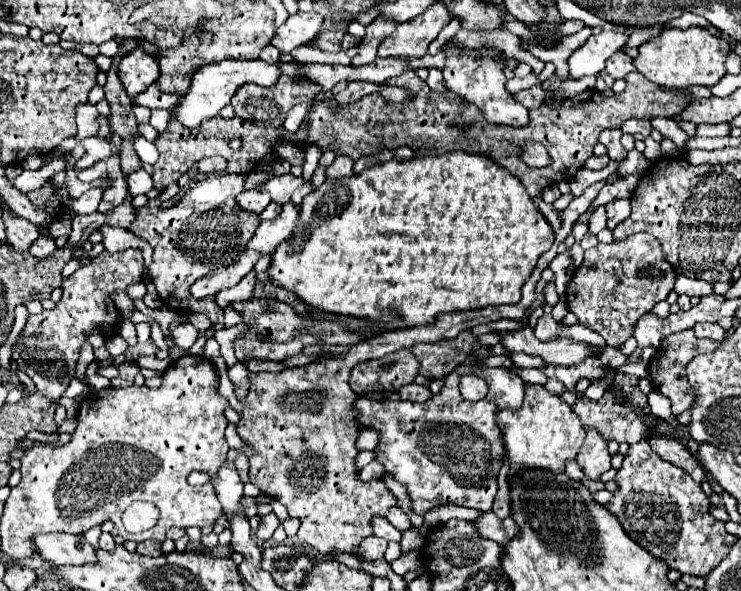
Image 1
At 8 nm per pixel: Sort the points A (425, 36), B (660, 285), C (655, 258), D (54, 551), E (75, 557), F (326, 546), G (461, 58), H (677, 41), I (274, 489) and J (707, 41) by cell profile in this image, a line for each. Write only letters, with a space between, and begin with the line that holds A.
A
B C
D E
F I
G
H J

